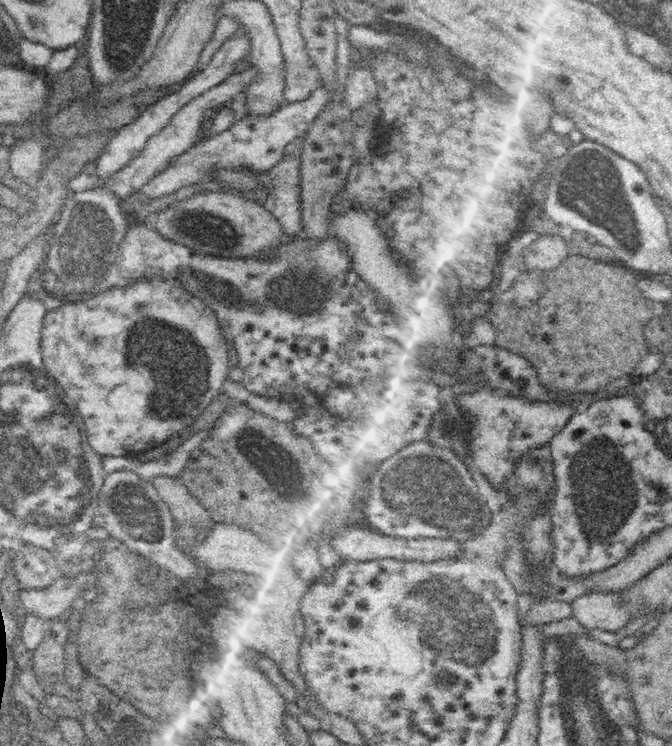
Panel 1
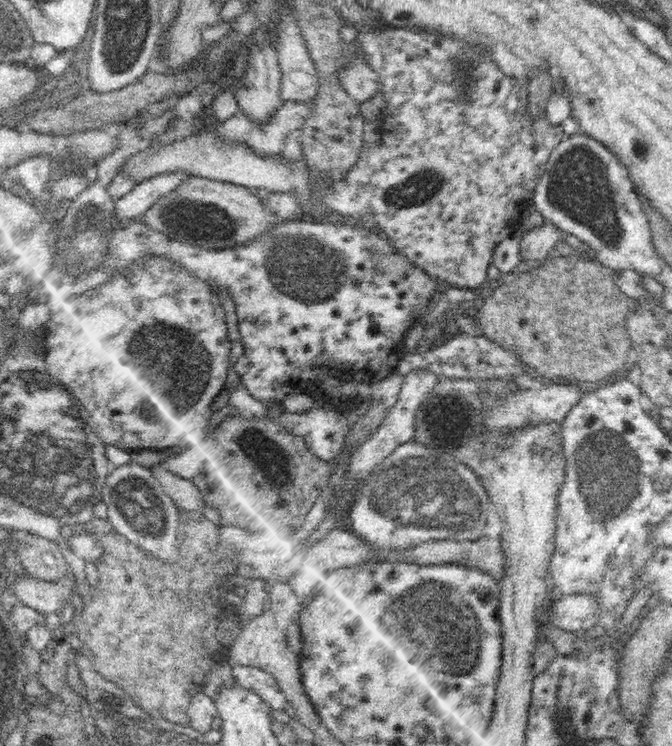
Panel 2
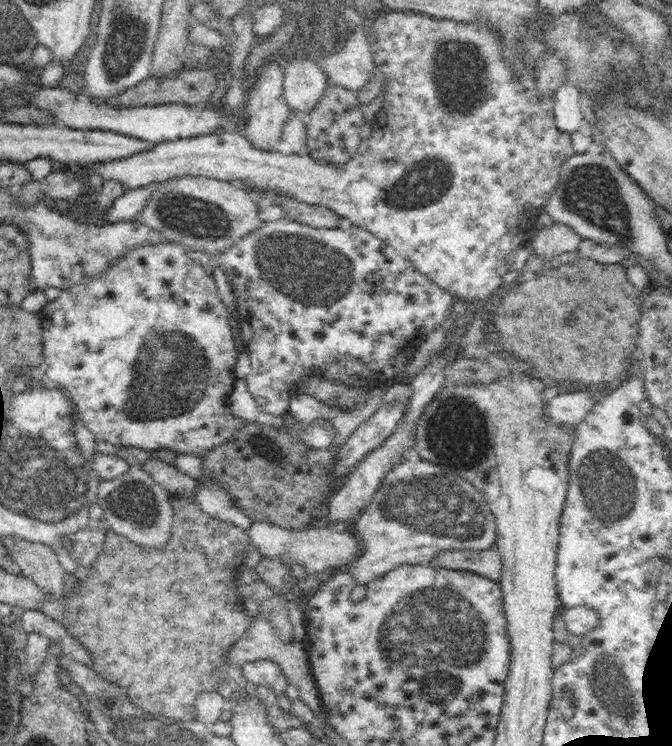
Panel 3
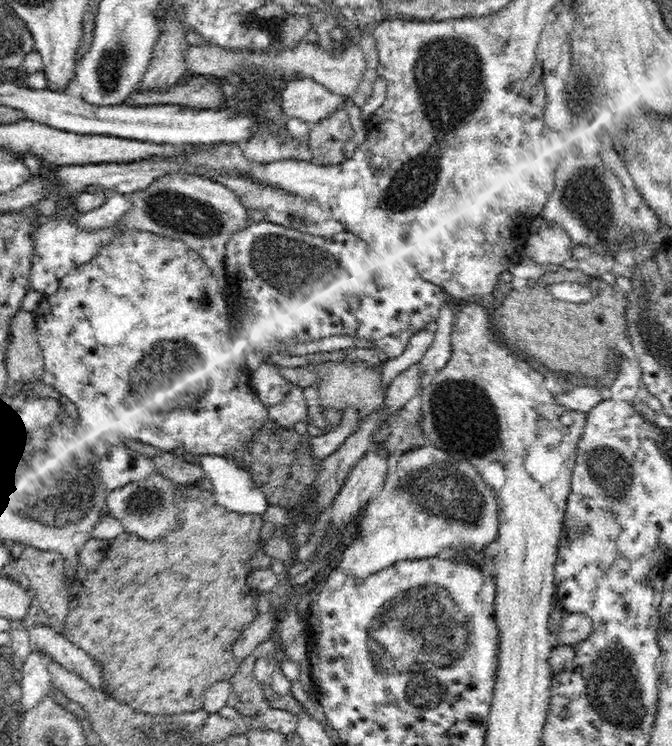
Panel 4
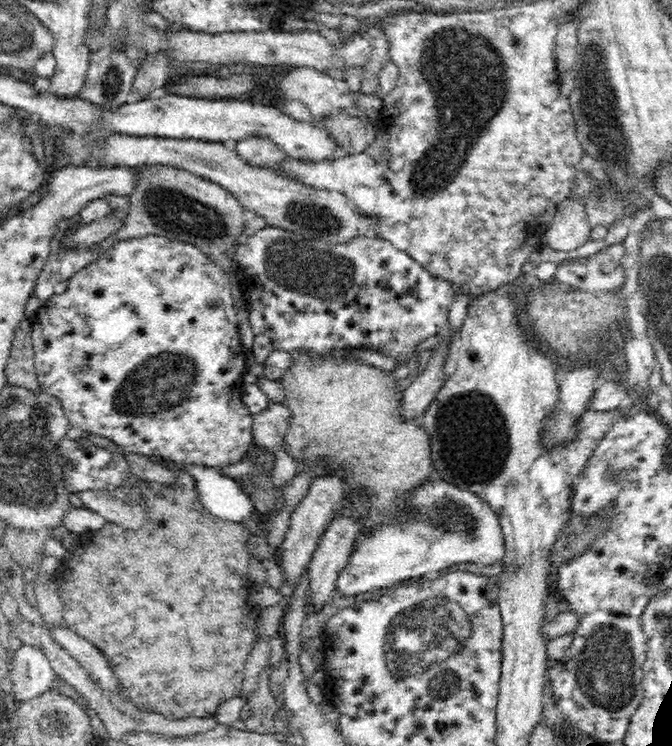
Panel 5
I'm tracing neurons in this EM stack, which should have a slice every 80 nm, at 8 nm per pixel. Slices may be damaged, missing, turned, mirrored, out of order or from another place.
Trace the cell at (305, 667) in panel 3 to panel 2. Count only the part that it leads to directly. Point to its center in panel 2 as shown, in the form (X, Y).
(262, 643)

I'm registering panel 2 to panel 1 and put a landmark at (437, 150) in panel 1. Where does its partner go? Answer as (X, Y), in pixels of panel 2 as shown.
(443, 148)

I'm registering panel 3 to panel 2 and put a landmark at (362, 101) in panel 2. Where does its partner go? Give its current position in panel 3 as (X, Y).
(359, 93)

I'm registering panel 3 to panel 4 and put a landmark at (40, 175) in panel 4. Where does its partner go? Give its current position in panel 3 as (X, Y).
(49, 176)

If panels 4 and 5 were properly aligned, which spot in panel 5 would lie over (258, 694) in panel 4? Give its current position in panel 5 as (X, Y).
(271, 711)

